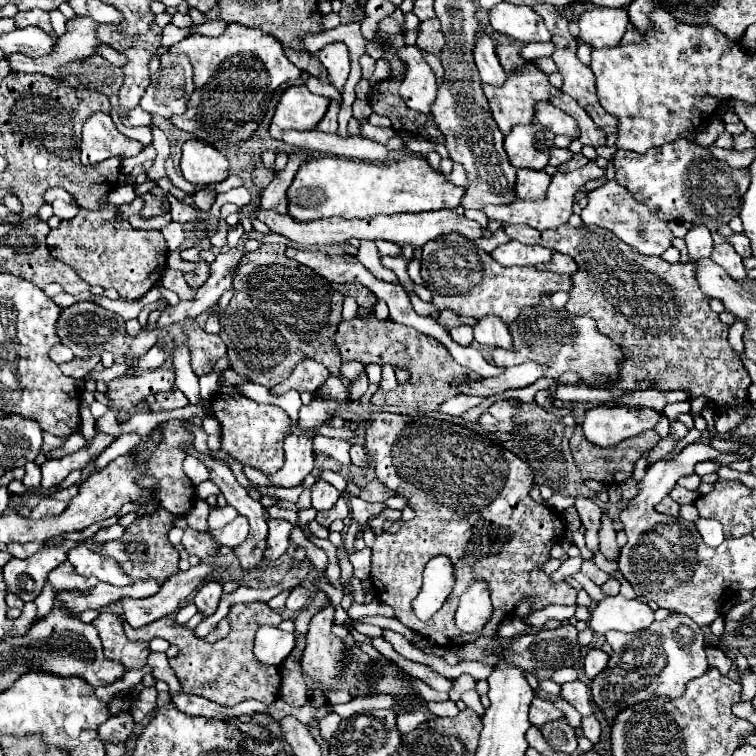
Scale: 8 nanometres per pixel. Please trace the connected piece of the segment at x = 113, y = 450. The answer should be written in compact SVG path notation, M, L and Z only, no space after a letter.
M124 433L124 435L120 435L120 437L118 437L116 441L112 441L110 447L98 457L96 469L106 467L112 459L116 459L116 457L120 457L120 455L130 455L140 441L142 441L142 437L140 437L138 433Z

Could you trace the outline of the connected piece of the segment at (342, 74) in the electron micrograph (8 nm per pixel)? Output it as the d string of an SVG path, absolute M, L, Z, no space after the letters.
M330 43L312 55L318 57L320 63L328 69L330 83L340 91L348 79L348 65L350 65L348 47L344 43Z

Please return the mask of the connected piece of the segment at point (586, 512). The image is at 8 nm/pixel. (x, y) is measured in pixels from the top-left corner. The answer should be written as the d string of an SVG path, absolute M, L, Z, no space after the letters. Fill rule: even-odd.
M578 497L574 507L578 509L578 515L582 519L582 525L586 527L584 537L586 537L586 547L592 551L592 555L596 555L600 541L598 541L598 531L600 531L600 519L602 519L602 509L584 497Z

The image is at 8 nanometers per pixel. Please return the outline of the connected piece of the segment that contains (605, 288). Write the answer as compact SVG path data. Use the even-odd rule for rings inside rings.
M504 225L506 233L520 241L520 243L526 243L526 245L544 245L544 247L550 247L552 251L556 253L564 253L564 255L570 255L576 265L578 265L578 271L576 275L572 275L572 291L570 291L570 301L566 303L566 309L568 313L572 315L586 315L586 317L592 317L598 325L598 331L606 337L610 337L612 341L616 341L618 345L624 347L624 353L626 353L626 359L622 361L622 367L620 367L620 385L622 389L630 389L634 387L636 381L642 381L642 379L652 379L656 383L656 389L660 391L672 391L672 389L680 389L680 391L688 391L690 397L698 397L698 395L706 395L714 405L718 407L750 407L748 403L748 387L750 387L750 375L746 371L746 367L742 365L742 361L734 355L734 351L730 349L730 343L728 343L728 329L720 323L718 315L710 309L710 297L704 295L700 291L700 285L696 283L696 263L694 261L688 261L688 263L666 263L662 257L646 257L646 255L640 255L638 251L634 251L632 247L628 247L624 241L616 239L616 235L612 235L612 231L608 229L600 229L600 227L570 227L570 225L564 225L564 227L558 227L558 229L548 229L548 231L536 231L528 225Z

